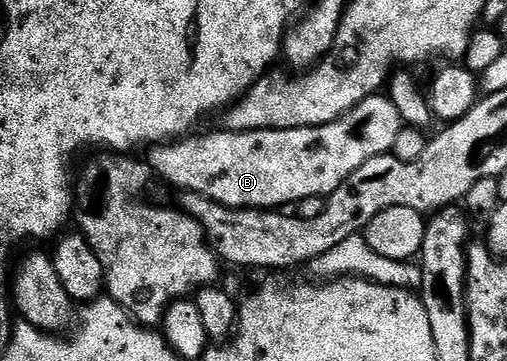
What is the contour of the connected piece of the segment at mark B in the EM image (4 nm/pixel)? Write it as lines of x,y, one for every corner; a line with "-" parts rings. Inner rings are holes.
379,93
360,101
344,117
319,127
297,127
283,131
210,131
207,135
191,133
181,139
155,146
148,156
151,172
166,183
179,187
179,192
203,195
225,207
253,207
255,209
282,209
285,203
297,205
304,197
328,197
364,161
385,155
393,148
396,133
404,124
396,106
385,94

